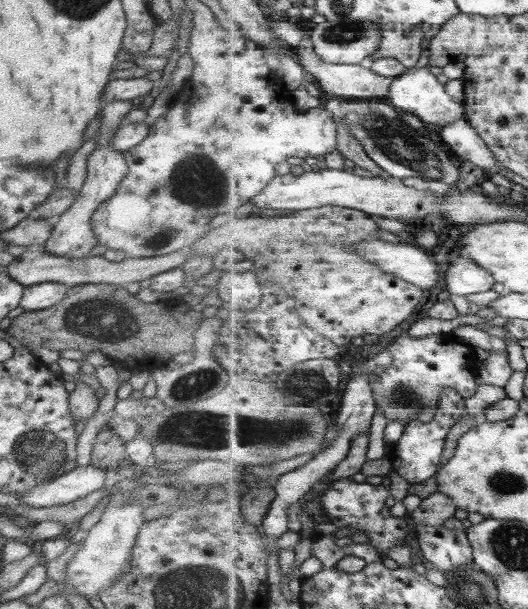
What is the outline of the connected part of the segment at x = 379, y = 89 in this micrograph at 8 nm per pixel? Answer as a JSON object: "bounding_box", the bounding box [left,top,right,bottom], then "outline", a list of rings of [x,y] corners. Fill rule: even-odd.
{"bounding_box":[292,23,395,101],"outline":[[[302,23],[301,30],[305,33],[303,44],[297,47],[292,53],[298,61],[300,68],[308,71],[312,77],[314,76],[317,85],[322,90],[334,96],[353,100],[359,100],[360,98],[378,98],[385,101],[388,99],[392,87],[391,83],[394,83],[395,78],[378,75],[371,67],[367,68],[365,65],[328,63],[318,55],[311,36],[311,31],[304,23]]]}

